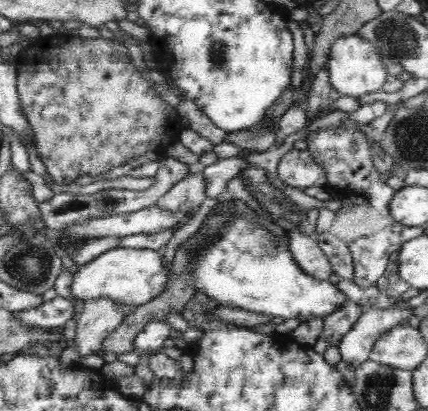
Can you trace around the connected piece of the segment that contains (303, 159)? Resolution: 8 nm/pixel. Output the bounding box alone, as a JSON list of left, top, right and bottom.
[277,150,326,188]

